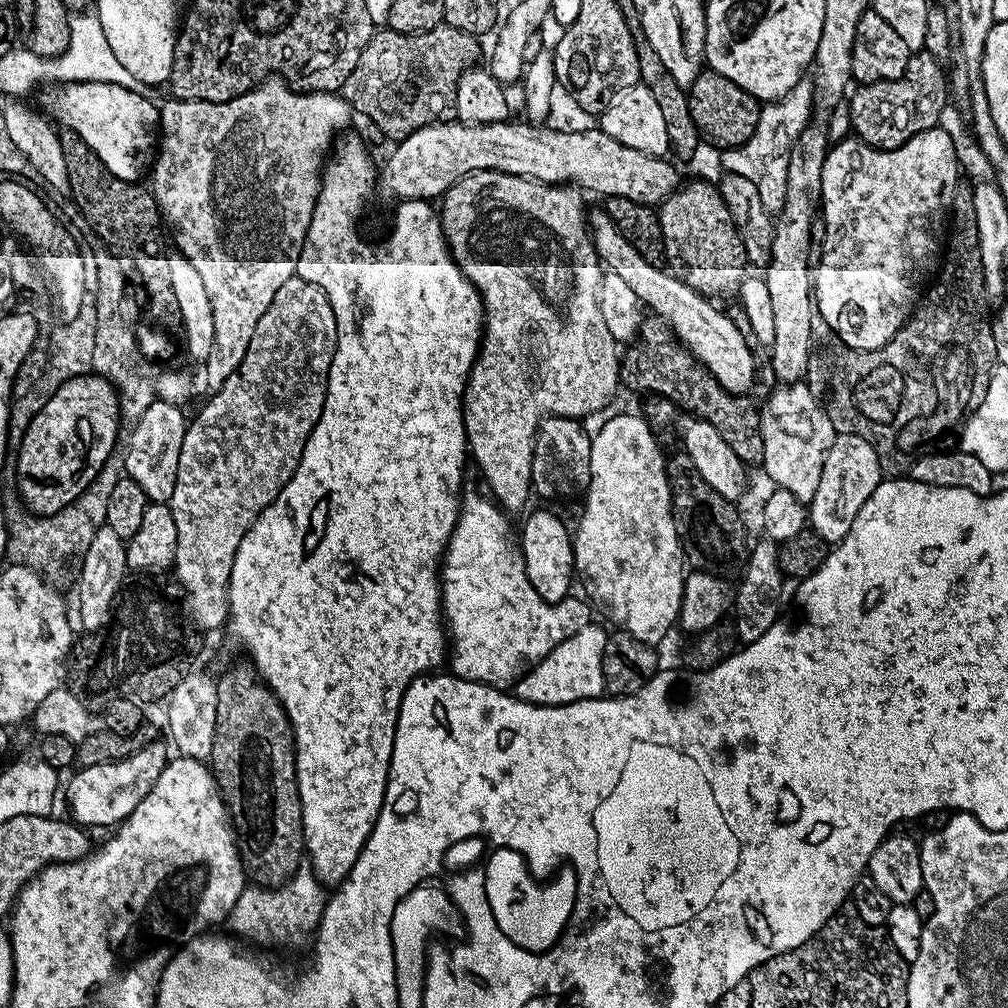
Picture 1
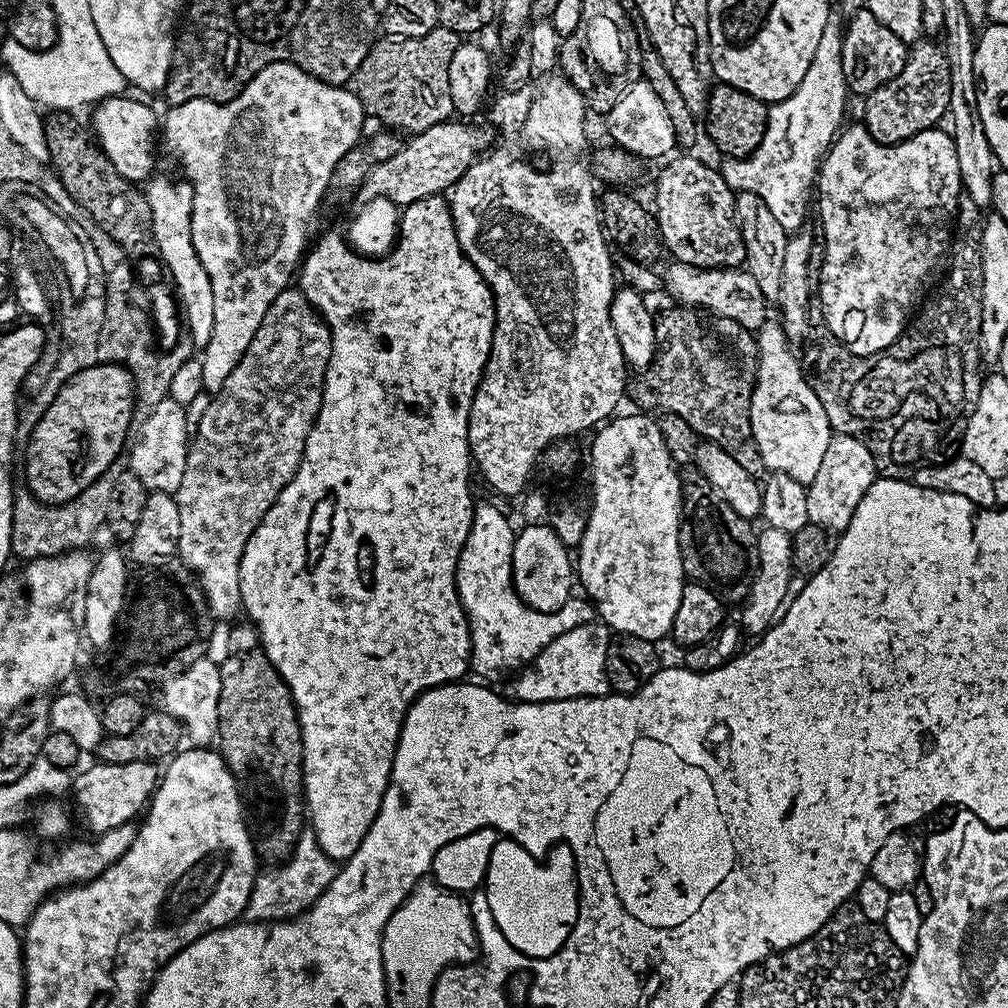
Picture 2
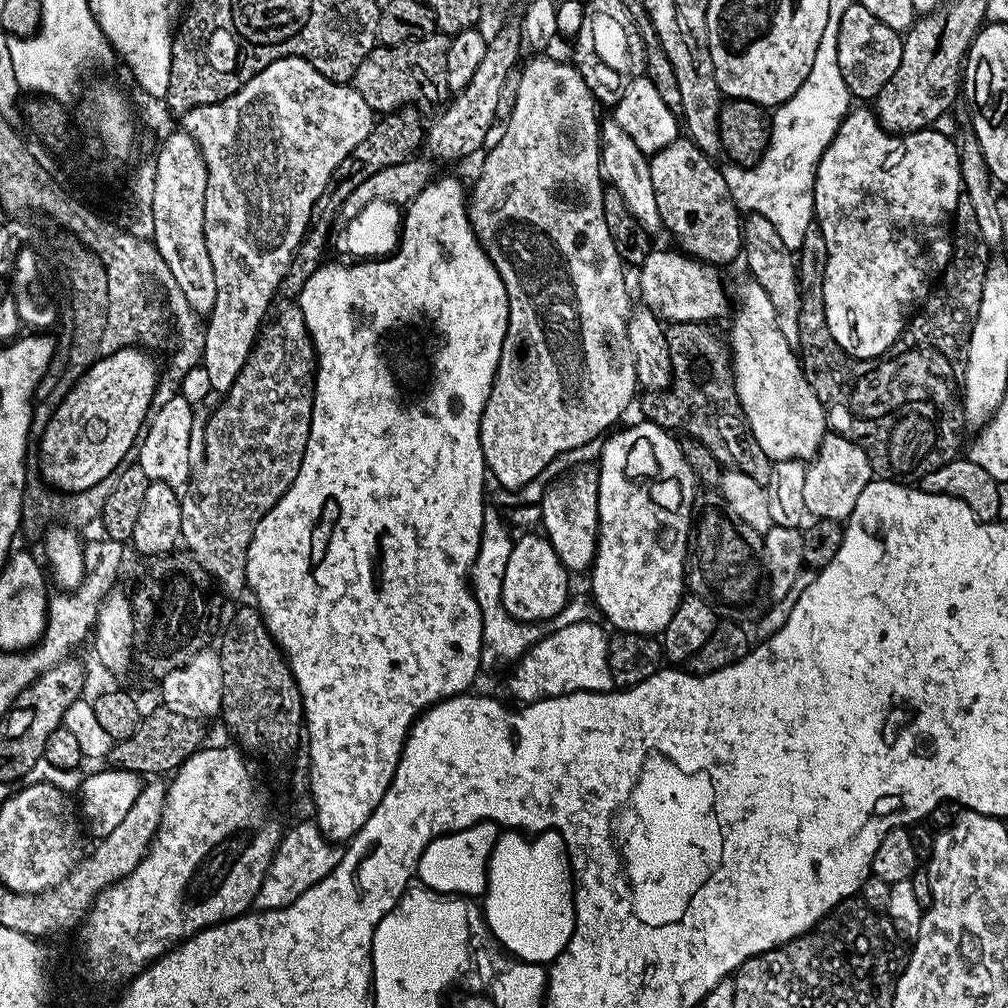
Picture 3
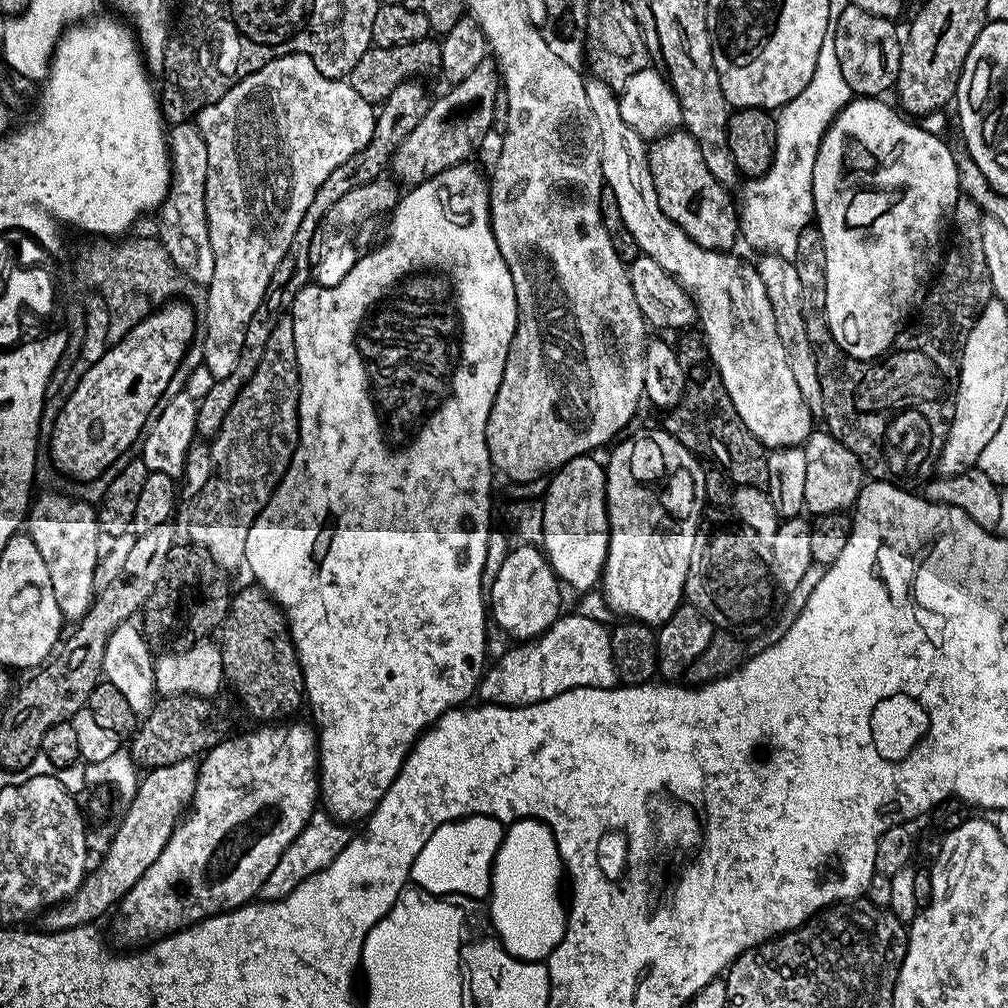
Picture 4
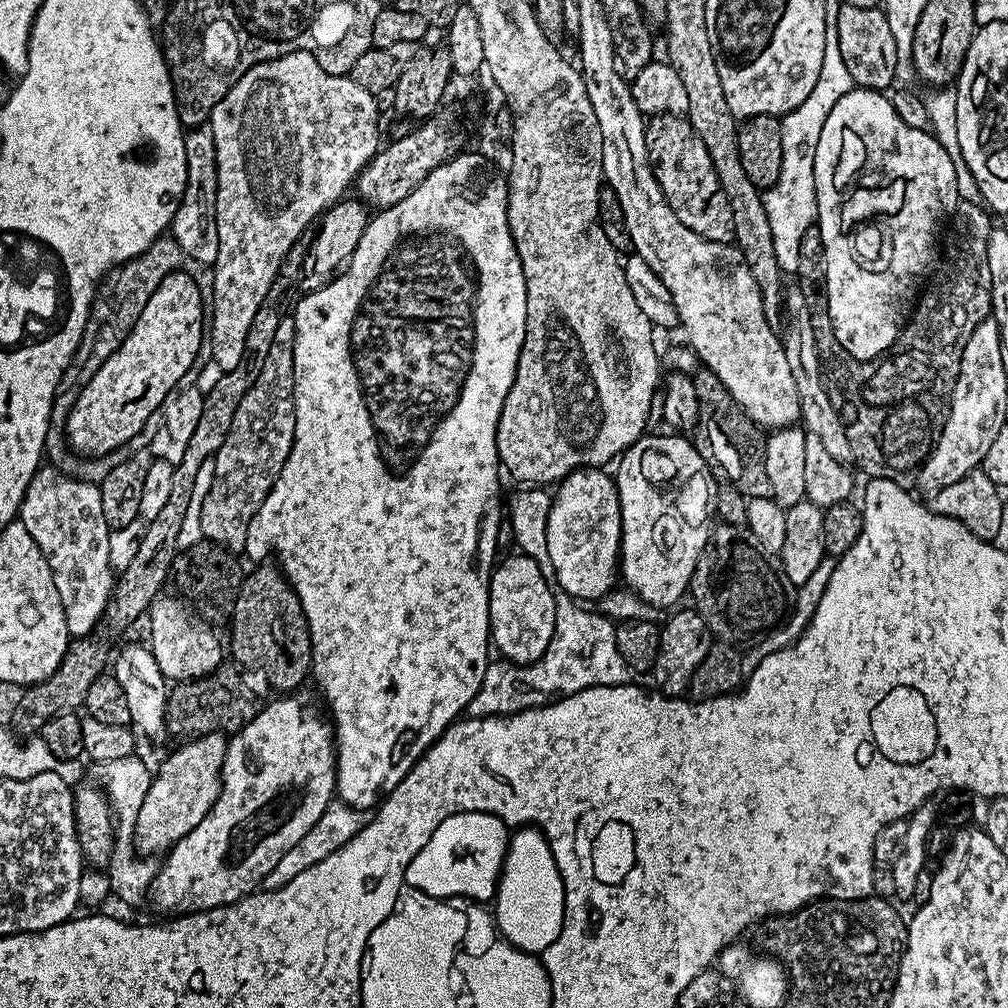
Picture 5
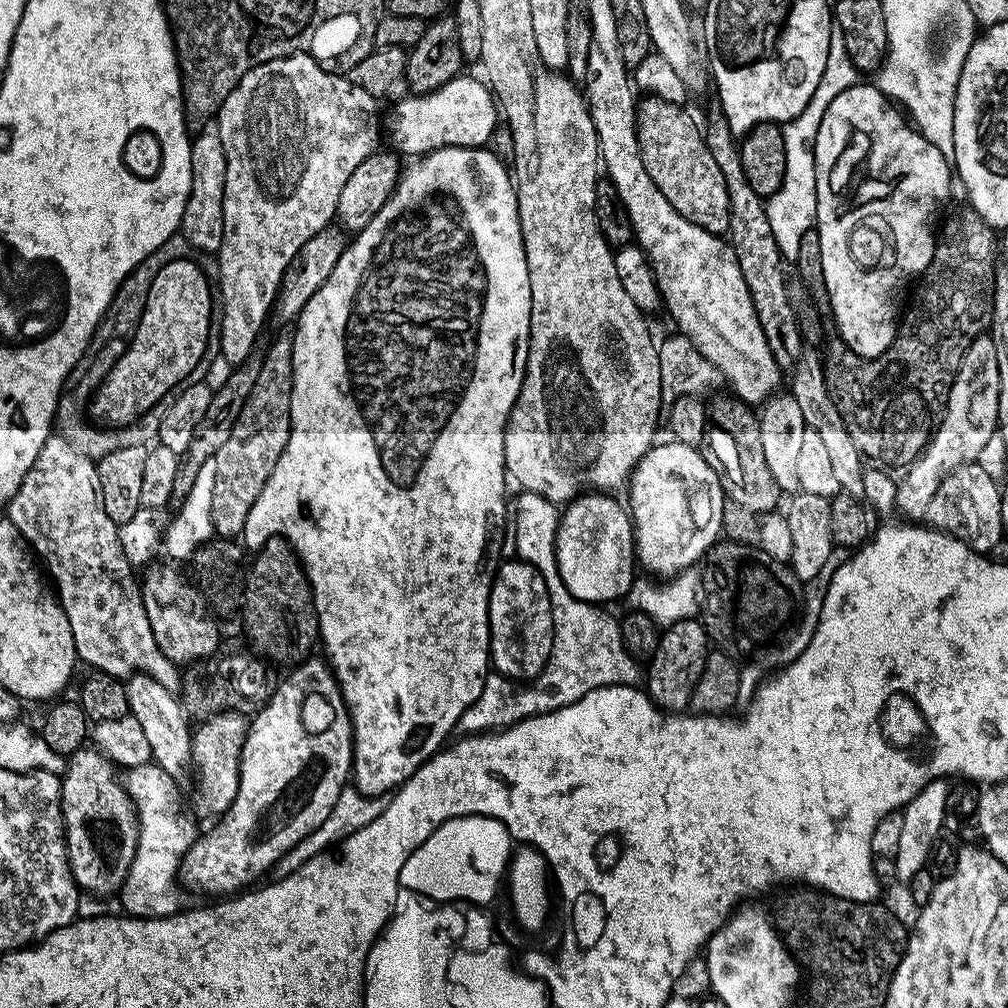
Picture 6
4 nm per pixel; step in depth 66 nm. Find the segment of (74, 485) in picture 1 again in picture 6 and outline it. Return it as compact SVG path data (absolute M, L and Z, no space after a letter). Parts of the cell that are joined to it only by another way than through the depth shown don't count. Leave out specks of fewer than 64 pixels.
M185 258L162 265L150 286L146 310L134 325L125 353L118 358L91 398L90 412L97 416L97 421L105 420L104 424L108 426L132 424L144 412L159 405L163 396L169 395L176 384L185 383L207 348L207 336L214 317L214 288L208 284L211 284L210 278L197 266L195 259Z

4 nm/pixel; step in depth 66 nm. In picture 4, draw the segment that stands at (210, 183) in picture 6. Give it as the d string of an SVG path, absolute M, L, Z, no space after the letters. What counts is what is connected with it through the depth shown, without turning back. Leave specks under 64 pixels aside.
M195 122L171 125L167 129L168 151L172 157L172 184L168 196L158 209L158 239L170 254L181 277L207 286L214 278L214 250L210 246L210 230L206 220L206 142Z

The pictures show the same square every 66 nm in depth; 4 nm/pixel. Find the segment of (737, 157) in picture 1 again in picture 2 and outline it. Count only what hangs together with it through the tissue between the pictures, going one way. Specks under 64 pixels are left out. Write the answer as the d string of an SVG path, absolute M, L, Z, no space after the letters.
M832 14L826 22L826 30L822 30L822 42L818 42L818 50L814 50L814 62L810 62L806 78L798 82L794 94L775 101L769 107L766 134L758 150L741 160L724 158L718 164L722 178L733 190L758 194L758 198L770 206L774 218L789 234L805 227L808 187L811 184L813 187L822 157L846 120L844 104L850 93L842 74L841 50L842 20L839 15Z

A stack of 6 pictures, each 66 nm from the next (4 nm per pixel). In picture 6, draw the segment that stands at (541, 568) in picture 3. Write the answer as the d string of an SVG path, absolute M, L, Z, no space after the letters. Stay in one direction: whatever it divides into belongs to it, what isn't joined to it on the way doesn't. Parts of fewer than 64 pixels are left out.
M519 558L511 559L505 559L492 577L488 599L490 664L499 675L513 682L531 682L550 658L552 603L539 570Z

